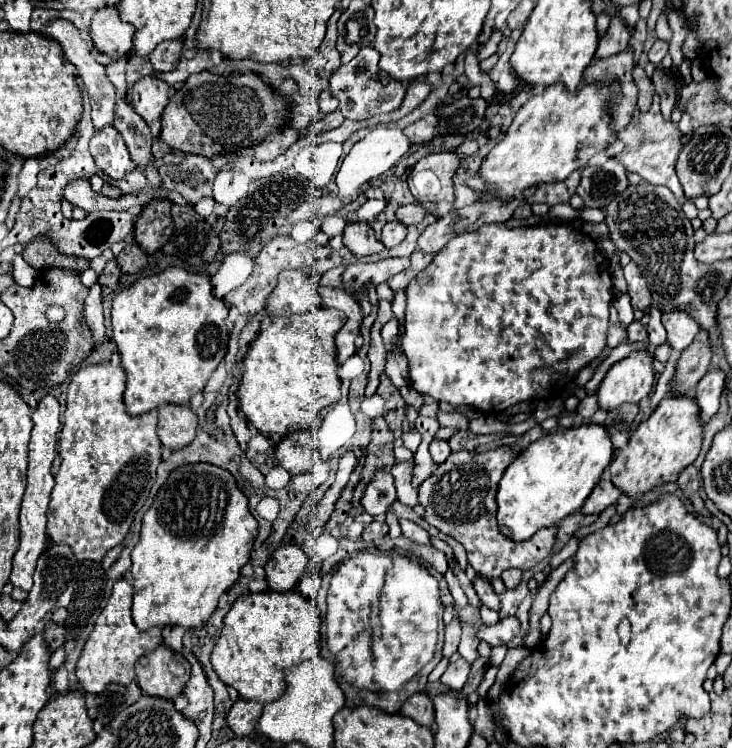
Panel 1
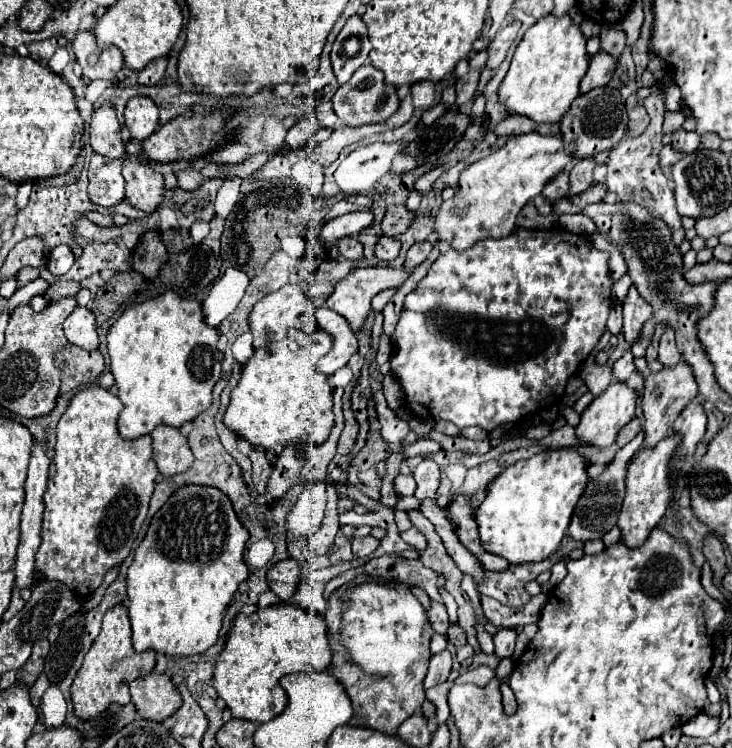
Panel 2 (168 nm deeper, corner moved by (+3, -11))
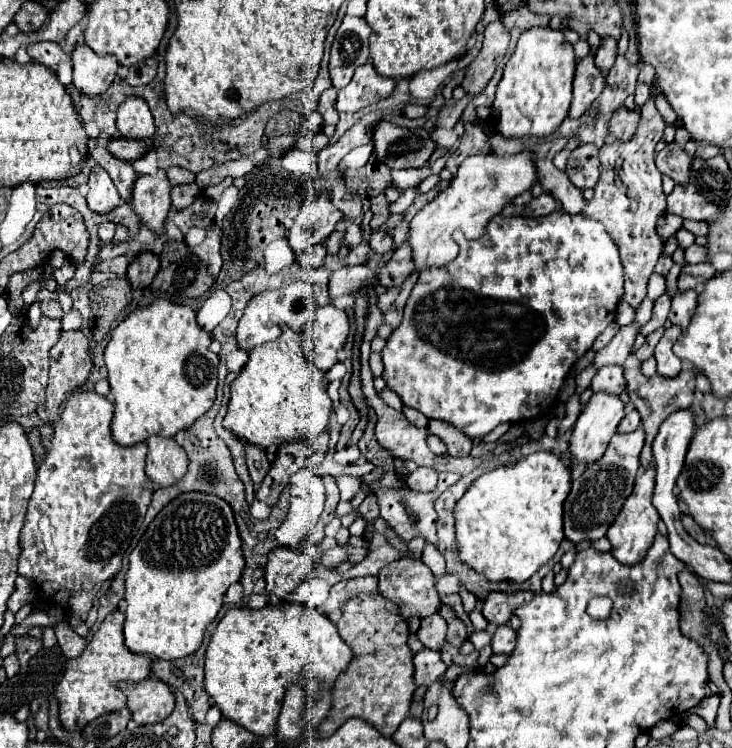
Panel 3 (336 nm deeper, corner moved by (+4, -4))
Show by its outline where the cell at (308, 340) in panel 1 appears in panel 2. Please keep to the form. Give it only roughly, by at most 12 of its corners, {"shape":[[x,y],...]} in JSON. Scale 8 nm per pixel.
{"shape":[[288,330],[256,350],[224,424],[252,446],[322,444],[334,338]]}

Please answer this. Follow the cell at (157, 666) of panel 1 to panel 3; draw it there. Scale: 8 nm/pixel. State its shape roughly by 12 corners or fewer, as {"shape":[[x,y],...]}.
{"shape":[[155,677],[123,683],[137,725],[155,725],[173,713],[171,689]]}

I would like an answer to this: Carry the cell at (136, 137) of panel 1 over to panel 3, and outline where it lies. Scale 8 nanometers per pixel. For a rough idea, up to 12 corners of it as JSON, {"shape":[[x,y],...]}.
{"shape":[[165,171],[139,175],[131,207],[155,235],[165,235],[171,183]]}

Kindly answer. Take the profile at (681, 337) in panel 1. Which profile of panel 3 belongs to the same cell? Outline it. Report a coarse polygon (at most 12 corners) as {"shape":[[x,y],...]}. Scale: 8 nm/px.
{"shape":[[669,327],[655,347],[657,373],[677,377],[681,361],[673,353],[673,343],[681,329]]}

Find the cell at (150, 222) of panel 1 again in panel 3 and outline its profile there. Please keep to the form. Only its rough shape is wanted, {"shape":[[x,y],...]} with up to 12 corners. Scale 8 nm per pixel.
{"shape":[[141,253],[129,265],[131,289],[145,289],[159,271],[153,253]]}

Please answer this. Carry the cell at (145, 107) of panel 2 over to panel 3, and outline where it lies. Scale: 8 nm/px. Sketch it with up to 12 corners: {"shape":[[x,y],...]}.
{"shape":[[129,97],[117,111],[123,139],[147,141],[155,123],[147,103]]}

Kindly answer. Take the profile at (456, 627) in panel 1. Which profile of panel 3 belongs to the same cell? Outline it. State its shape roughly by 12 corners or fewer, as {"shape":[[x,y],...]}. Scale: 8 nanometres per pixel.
{"shape":[[423,649],[413,657],[417,687],[429,687],[447,669],[439,651]]}

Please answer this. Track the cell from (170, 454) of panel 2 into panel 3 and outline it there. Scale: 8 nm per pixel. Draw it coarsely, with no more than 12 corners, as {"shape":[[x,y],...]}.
{"shape":[[167,437],[147,439],[147,477],[159,487],[187,473],[187,455]]}

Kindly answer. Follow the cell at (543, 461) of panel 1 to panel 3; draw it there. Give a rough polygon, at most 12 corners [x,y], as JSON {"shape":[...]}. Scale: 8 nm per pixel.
{"shape":[[531,453],[455,505],[461,563],[529,581],[563,541],[569,467]]}

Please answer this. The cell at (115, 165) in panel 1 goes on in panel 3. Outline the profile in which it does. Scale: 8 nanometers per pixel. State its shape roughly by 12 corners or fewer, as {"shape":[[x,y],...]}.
{"shape":[[101,165],[89,173],[89,209],[97,215],[121,199]]}

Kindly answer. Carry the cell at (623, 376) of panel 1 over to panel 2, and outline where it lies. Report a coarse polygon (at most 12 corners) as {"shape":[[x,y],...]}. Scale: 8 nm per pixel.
{"shape":[[612,382],[582,412],[578,438],[600,448],[636,416],[638,392]]}

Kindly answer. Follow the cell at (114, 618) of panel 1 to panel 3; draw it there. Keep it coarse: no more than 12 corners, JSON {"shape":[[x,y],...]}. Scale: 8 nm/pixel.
{"shape":[[113,611],[55,687],[67,731],[125,707],[119,681],[151,659],[123,649]]}

